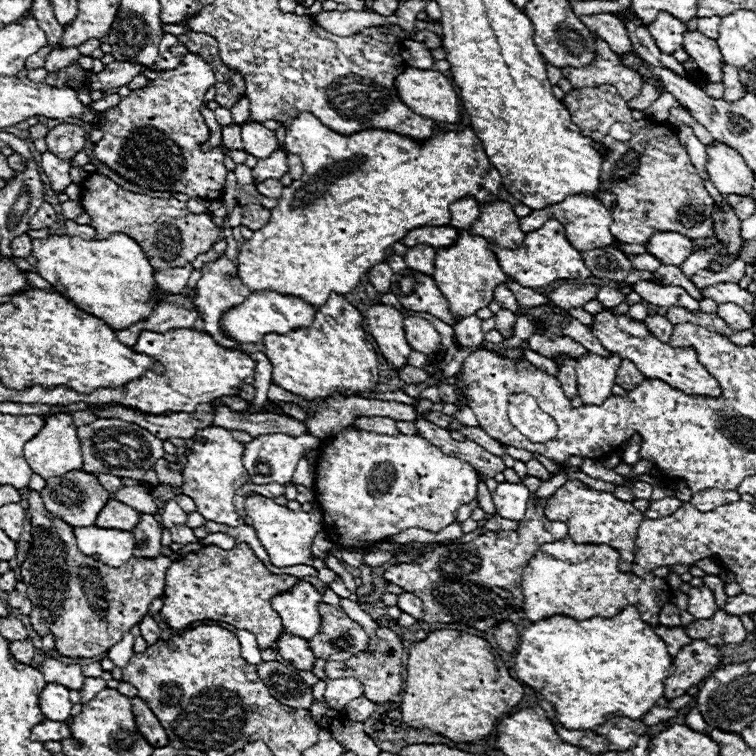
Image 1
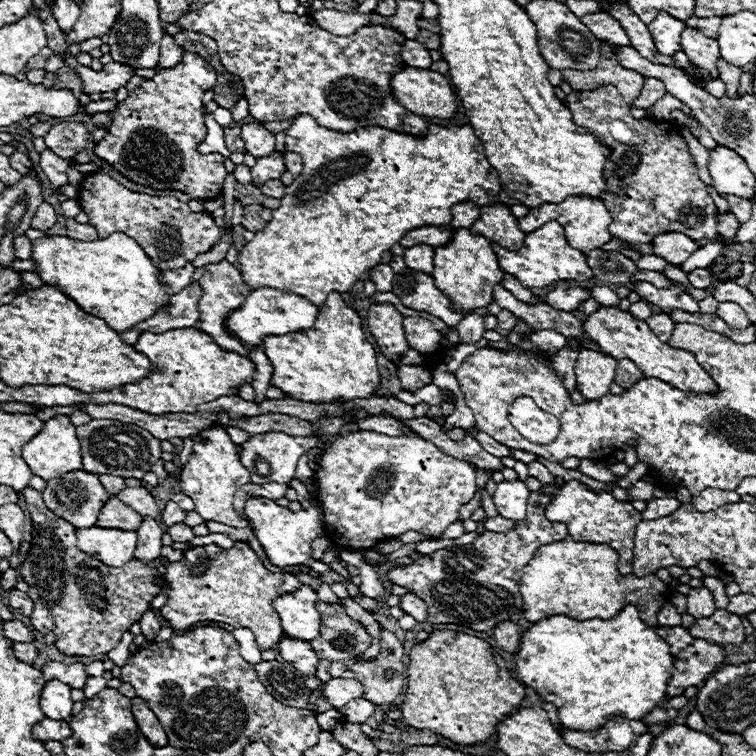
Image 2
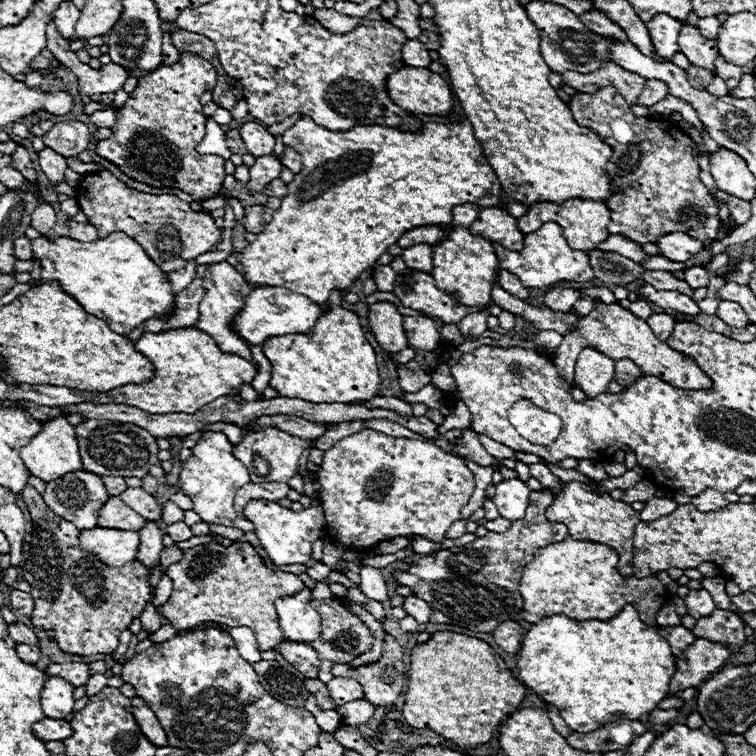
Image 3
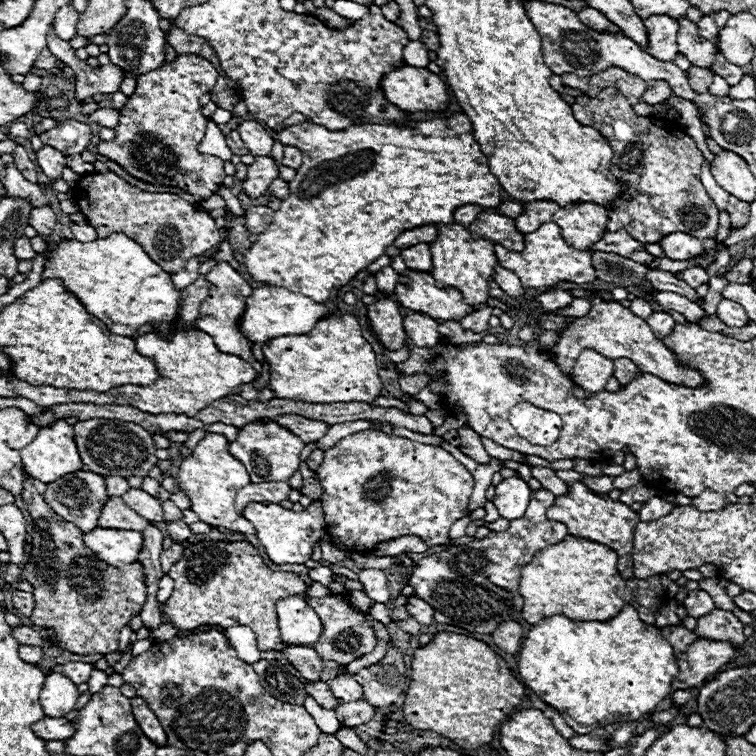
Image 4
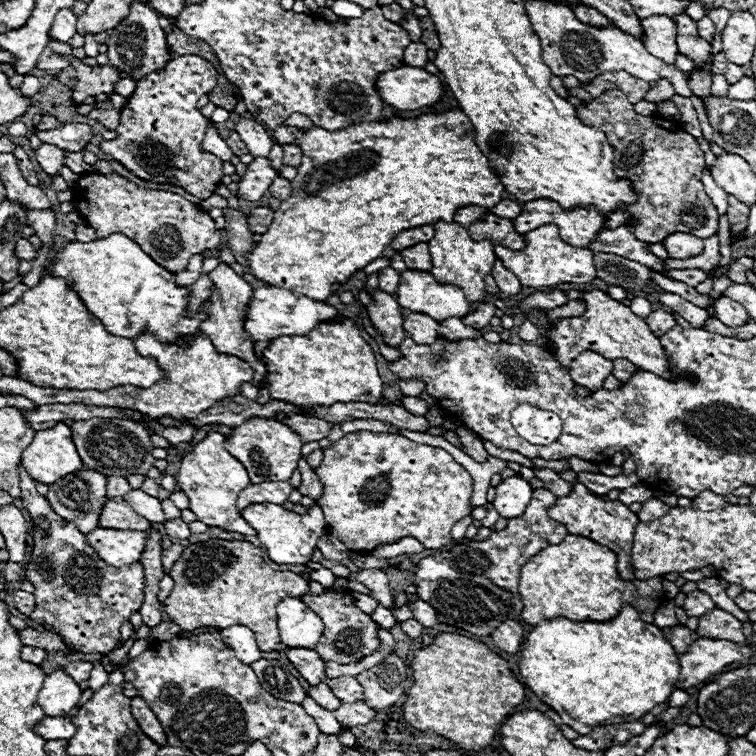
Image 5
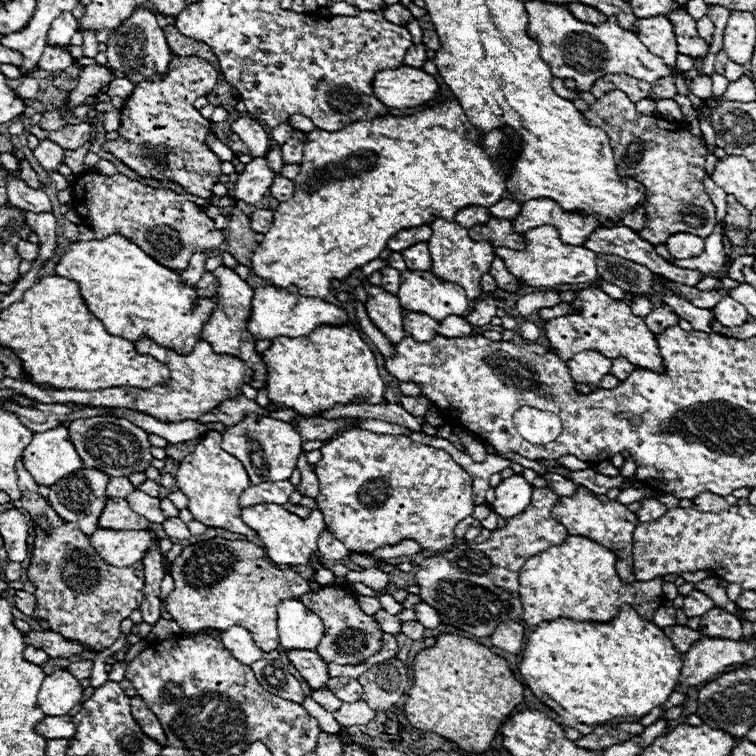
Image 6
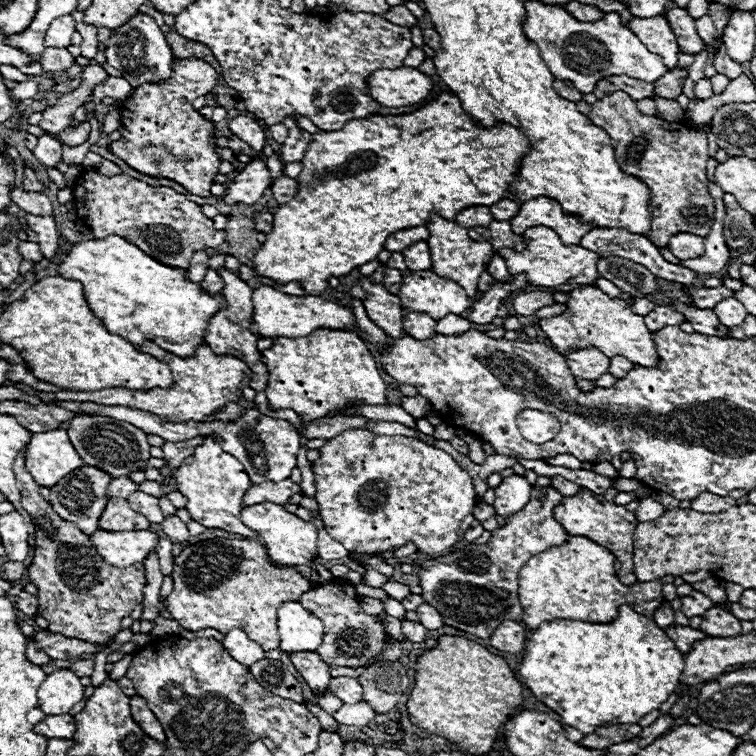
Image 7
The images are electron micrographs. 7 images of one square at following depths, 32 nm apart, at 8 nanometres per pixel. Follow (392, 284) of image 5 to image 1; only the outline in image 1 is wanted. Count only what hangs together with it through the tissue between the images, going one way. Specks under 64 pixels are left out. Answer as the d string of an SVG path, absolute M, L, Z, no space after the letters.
M380 262L380 264L372 266L370 272L368 272L368 280L374 284L374 288L378 292L388 292L390 290L392 276L394 276L394 272L392 272L392 268L386 262Z

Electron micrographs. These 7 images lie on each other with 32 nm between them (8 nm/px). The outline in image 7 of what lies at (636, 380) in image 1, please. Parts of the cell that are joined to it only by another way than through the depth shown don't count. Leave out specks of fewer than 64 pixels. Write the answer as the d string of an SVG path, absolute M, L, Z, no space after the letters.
M614 356L614 358L610 358L610 368L608 368L608 372L614 376L614 378L624 378L626 374L628 374L628 370L632 370L634 368L634 364L628 360L628 358L624 358L624 356Z

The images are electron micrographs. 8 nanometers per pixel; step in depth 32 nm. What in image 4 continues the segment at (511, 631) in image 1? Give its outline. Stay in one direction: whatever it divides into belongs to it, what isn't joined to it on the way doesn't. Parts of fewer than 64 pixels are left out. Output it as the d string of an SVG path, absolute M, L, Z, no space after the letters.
M508 620L506 624L500 624L494 632L492 632L492 638L494 638L494 644L498 648L502 648L504 652L508 654L516 654L520 648L522 648L522 626L514 620Z

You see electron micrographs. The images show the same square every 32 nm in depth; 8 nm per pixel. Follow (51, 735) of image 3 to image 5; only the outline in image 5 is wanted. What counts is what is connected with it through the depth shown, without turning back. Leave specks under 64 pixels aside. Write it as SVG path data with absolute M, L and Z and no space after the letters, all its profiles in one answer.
M46 716L34 728L36 734L40 734L44 740L70 740L76 734L76 726L68 716L58 716L58 718Z

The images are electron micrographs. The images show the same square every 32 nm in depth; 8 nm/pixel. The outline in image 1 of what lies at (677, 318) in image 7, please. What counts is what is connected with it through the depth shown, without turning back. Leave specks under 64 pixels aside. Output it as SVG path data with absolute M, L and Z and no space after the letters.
M660 314L648 316L648 318L644 320L644 324L648 326L648 330L650 330L660 342L668 342L670 336L672 336L672 330L674 330L674 324L672 324L666 316L660 316Z

